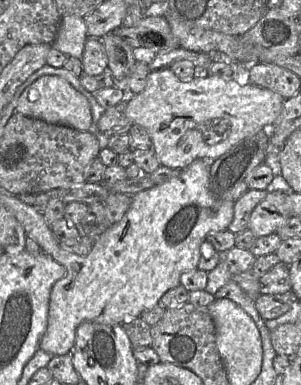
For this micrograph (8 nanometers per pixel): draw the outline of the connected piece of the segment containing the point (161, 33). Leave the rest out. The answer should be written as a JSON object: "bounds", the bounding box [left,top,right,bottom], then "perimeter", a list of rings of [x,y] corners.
{"bounds":[112,16,180,53],"perimeter":[[[144,16],[137,26],[120,26],[112,33],[119,35],[132,49],[144,47],[158,53],[180,47],[163,16]]]}

